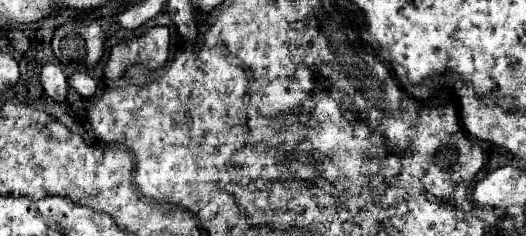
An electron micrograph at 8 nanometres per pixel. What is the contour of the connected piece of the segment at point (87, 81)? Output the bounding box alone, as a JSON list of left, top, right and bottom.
[69,73,95,97]

